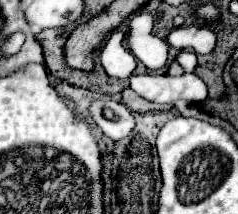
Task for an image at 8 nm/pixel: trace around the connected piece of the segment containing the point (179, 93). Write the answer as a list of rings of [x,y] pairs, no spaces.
[[[184,73],[181,76],[131,76],[131,88],[153,104],[171,104],[173,100],[200,104],[208,97],[206,84],[194,73]]]

